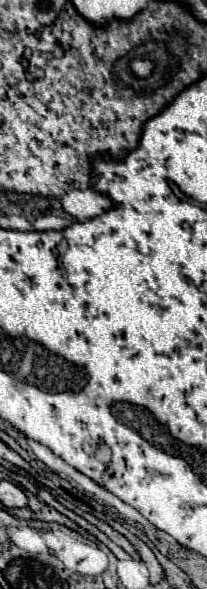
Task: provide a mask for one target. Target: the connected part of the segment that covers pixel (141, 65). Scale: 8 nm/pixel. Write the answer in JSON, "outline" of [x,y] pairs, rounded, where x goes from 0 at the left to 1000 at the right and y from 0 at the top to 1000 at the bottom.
{"outline":[[[647,100],[628,104],[628,121],[667,131],[667,134],[715,134],[744,121],[744,107],[725,100]]]}

